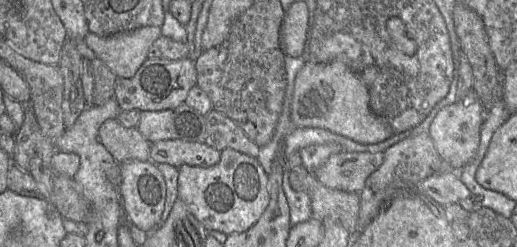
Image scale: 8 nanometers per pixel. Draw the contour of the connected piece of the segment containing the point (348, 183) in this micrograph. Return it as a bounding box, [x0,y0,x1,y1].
[313,152,384,193]

